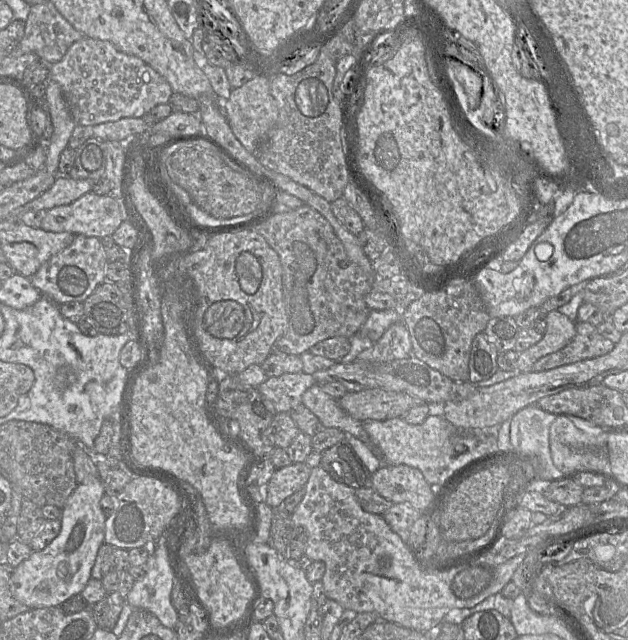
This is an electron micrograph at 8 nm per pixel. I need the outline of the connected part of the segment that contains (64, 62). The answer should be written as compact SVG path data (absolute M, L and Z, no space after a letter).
M84 37L73 43L64 57L49 66L49 79L57 82L75 125L94 126L121 118L145 116L155 106L168 103L173 90L167 80L140 58L119 51L112 43Z

